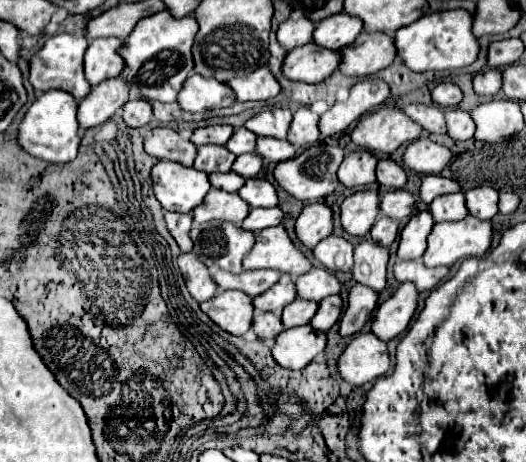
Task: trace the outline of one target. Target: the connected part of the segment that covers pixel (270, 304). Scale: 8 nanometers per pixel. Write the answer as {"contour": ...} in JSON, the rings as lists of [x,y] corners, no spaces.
{"contour":[[[285,273],[281,275],[281,279],[263,295],[257,295],[253,299],[253,305],[259,311],[275,311],[279,313],[285,305],[293,303],[297,299],[297,291],[295,291],[295,281]]]}

